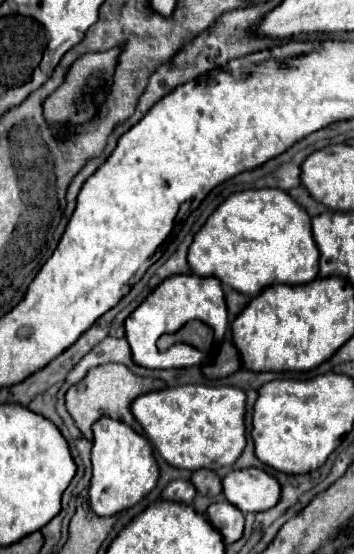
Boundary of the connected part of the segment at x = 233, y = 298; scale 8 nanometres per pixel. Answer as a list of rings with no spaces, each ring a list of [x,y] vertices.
[[[236,290],[228,292],[228,294],[226,294],[226,306],[228,306],[230,318],[236,318],[236,316],[242,312],[242,308],[246,306],[246,302],[248,302],[248,298],[246,298],[244,294],[240,294],[240,292],[236,292]]]

